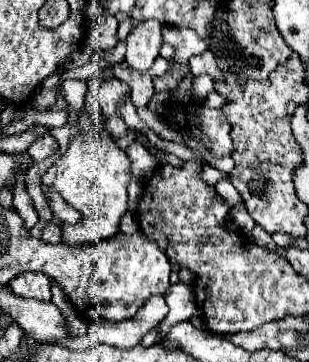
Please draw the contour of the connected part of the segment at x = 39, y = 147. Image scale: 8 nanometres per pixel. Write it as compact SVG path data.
M46 133L46 135L42 135L40 139L36 139L36 141L28 147L28 155L32 157L34 163L40 163L40 161L44 161L46 157L50 157L56 149L58 149L58 141L56 141L50 133Z

